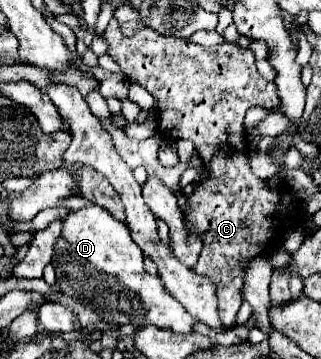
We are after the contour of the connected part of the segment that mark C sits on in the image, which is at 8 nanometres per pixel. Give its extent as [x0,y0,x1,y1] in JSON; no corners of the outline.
[105,17,297,327]

